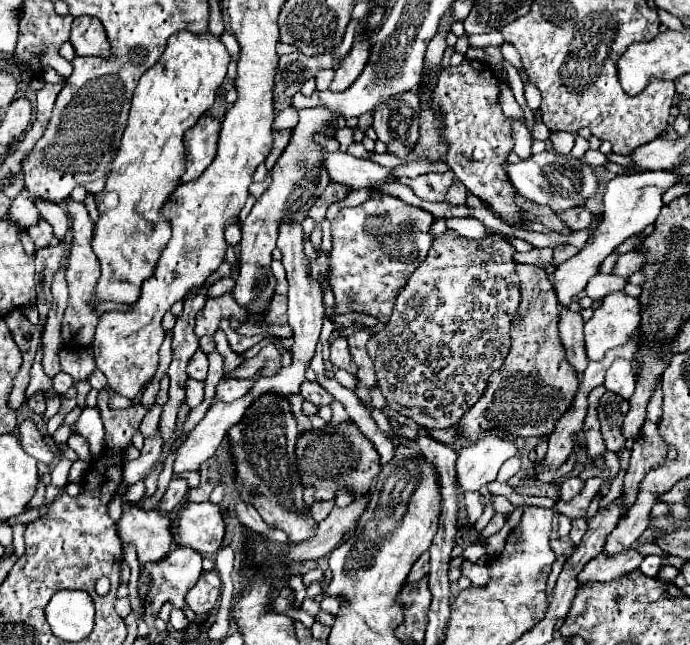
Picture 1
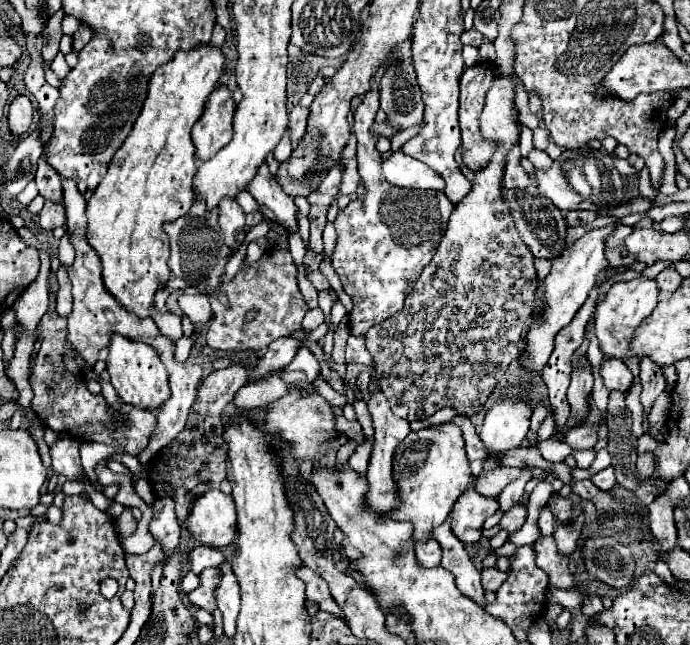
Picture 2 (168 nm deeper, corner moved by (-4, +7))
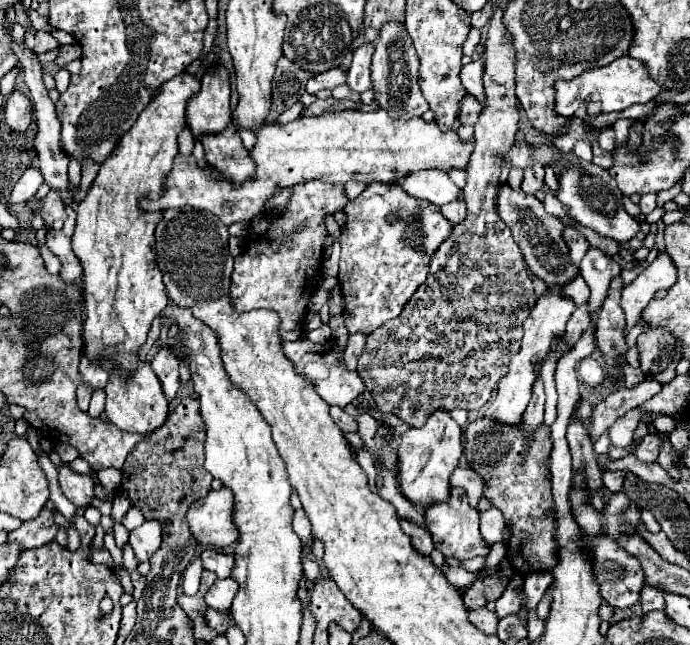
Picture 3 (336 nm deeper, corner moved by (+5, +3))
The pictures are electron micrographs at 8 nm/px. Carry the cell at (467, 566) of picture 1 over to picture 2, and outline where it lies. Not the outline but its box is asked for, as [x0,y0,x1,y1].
[481,568,507,592]

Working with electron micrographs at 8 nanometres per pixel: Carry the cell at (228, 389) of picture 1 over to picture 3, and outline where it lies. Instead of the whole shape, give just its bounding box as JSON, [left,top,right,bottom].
[282,340,364,408]

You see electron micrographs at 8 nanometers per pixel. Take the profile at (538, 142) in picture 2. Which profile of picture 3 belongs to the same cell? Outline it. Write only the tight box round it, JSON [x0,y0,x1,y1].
[522,162,544,194]

